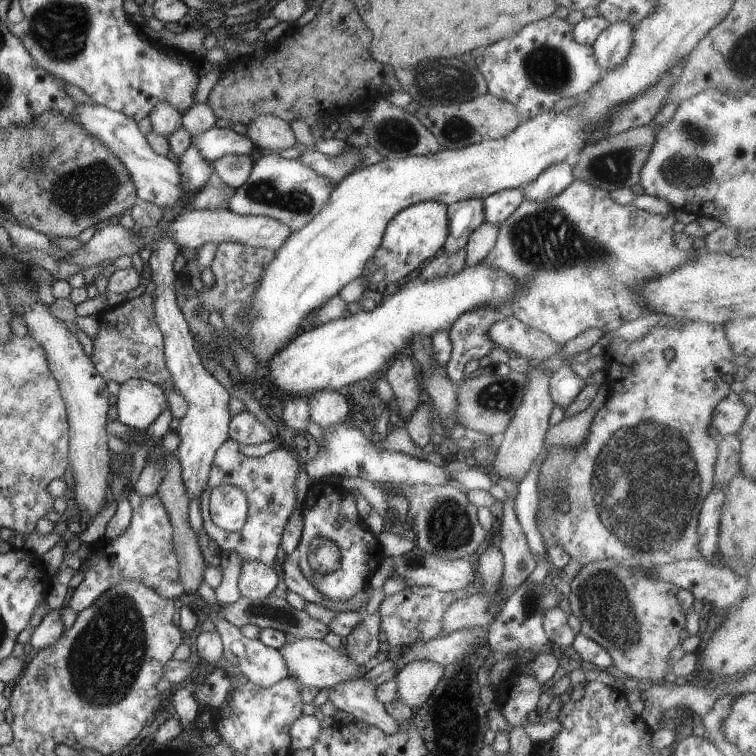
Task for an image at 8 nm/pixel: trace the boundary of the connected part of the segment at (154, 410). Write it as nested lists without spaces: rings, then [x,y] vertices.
[[[129,379],[116,394],[117,421],[135,431],[145,431],[168,405],[160,385],[143,379]]]

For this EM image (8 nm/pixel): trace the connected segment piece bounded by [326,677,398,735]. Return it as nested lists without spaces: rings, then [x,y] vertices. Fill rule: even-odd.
[[[359,677],[328,687],[326,700],[336,709],[351,714],[353,720],[376,726],[386,735],[393,734],[398,731],[398,721],[387,715],[383,705],[375,698],[375,687],[372,682]]]

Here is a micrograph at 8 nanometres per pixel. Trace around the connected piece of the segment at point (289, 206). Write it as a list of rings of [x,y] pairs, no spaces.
[[[272,152],[263,154],[252,164],[247,180],[228,197],[226,208],[238,215],[266,216],[296,231],[321,210],[333,189],[329,178],[317,174],[299,159],[284,159]]]

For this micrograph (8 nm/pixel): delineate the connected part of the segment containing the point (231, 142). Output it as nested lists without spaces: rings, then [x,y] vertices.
[[[211,127],[202,135],[191,138],[201,156],[210,163],[218,156],[226,154],[247,155],[253,152],[254,142],[245,134],[233,132],[229,128]]]

